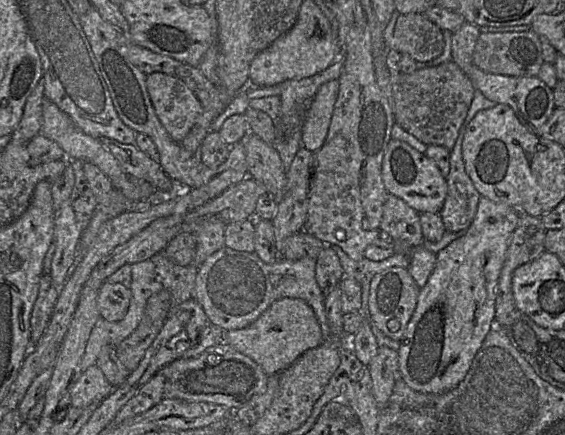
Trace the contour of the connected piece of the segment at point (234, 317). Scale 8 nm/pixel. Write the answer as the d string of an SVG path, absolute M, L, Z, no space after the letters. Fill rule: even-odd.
M224 246L210 255L198 268L193 298L202 306L209 324L214 324L226 332L242 329L253 323L273 302L289 297L304 300L314 311L324 339L330 337L330 328L325 314L325 296L315 278L317 259L277 260L273 264L263 262L256 252L237 251Z

